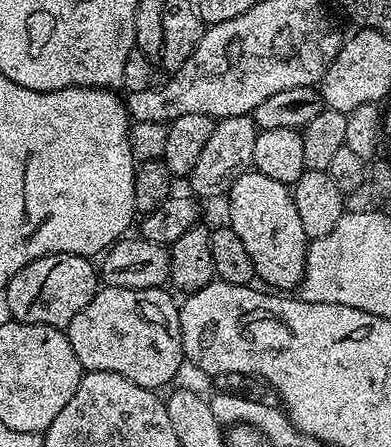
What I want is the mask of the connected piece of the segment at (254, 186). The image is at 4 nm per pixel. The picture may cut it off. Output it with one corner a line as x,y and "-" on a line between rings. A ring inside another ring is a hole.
248,170
233,182
229,199
229,227
241,238
249,258
253,258
256,277
263,279
271,290
298,289
306,270
309,241
301,227
292,189
281,182
273,182
273,178
265,178
265,174

